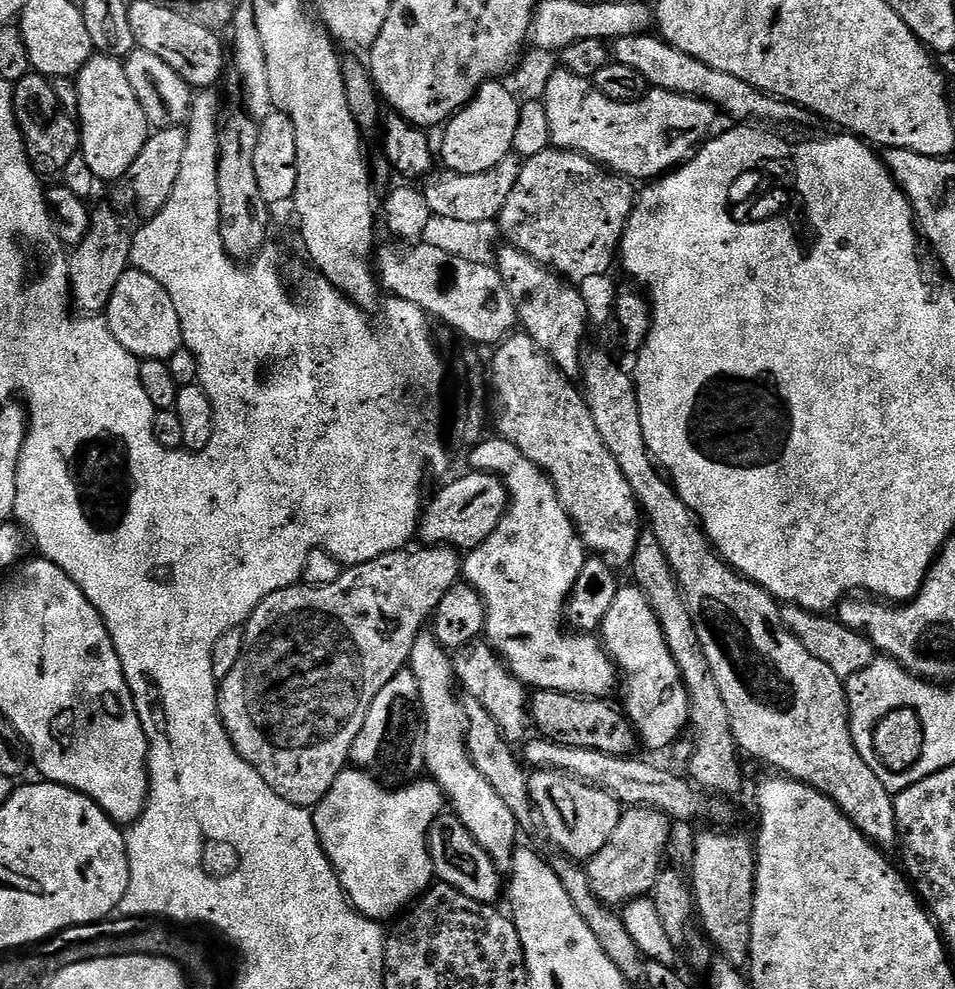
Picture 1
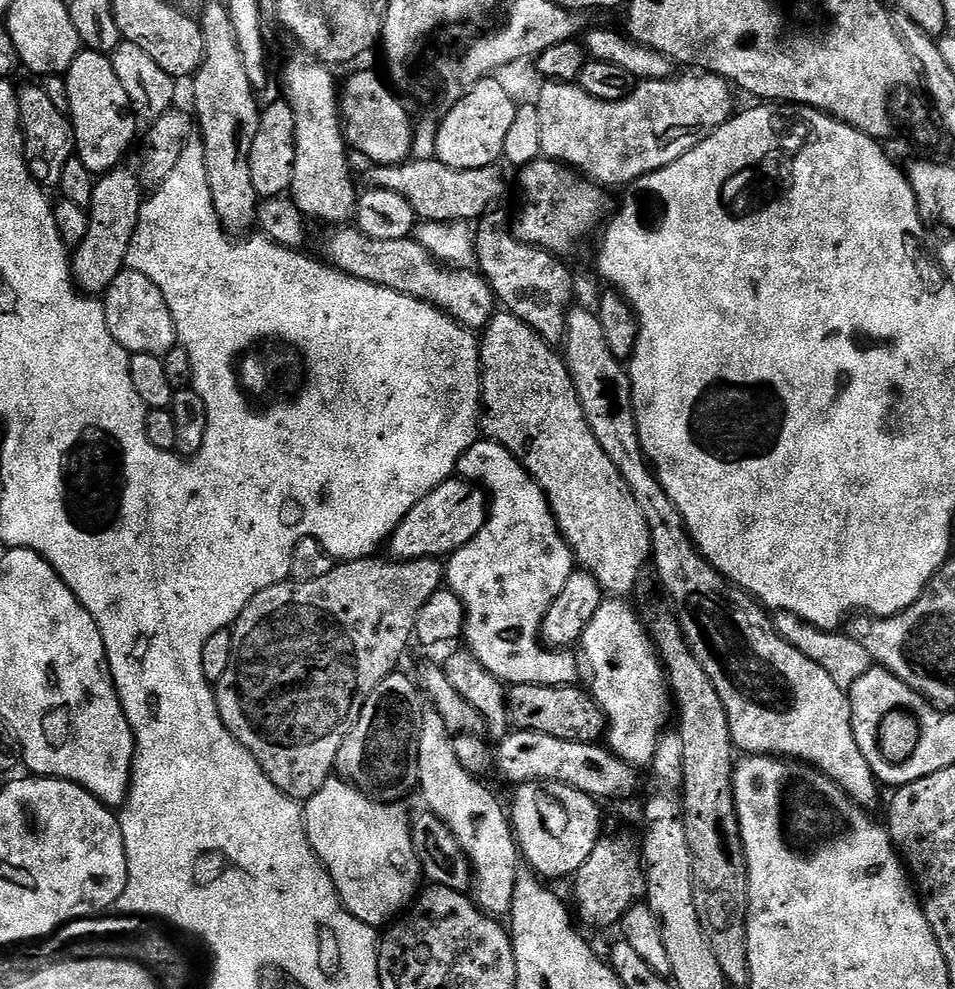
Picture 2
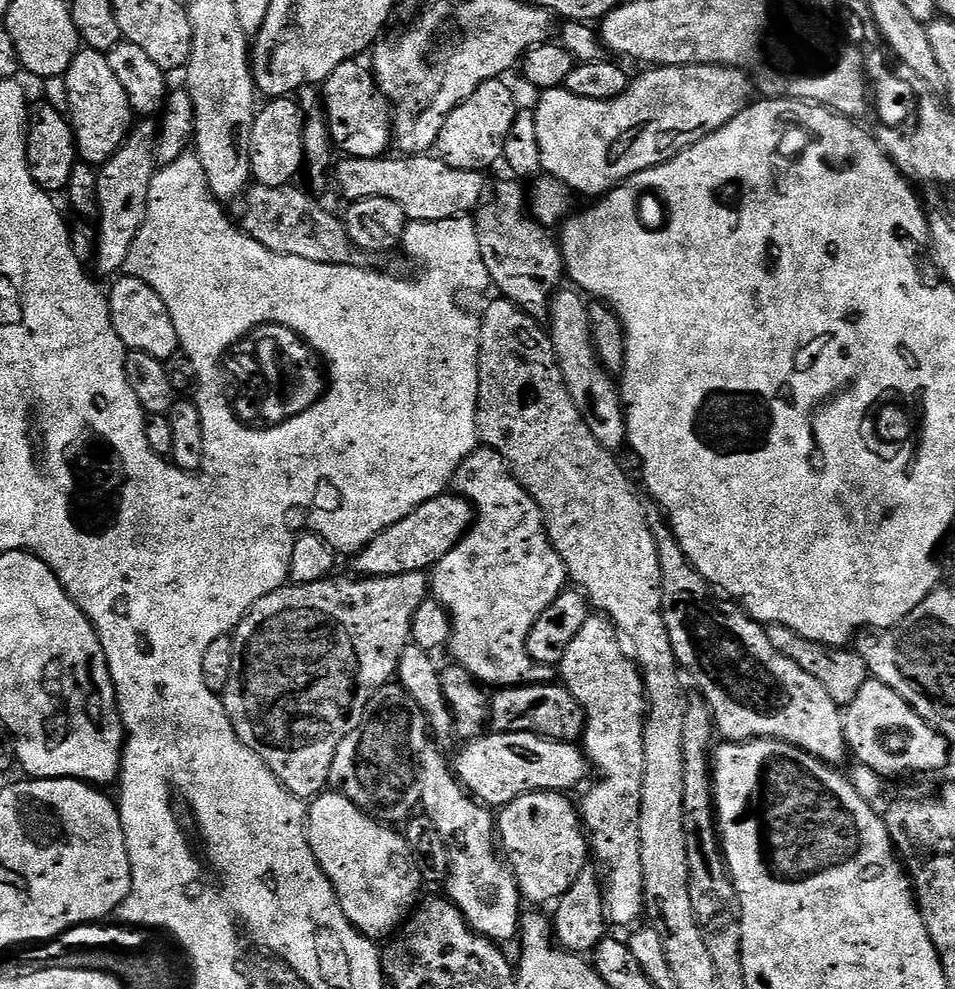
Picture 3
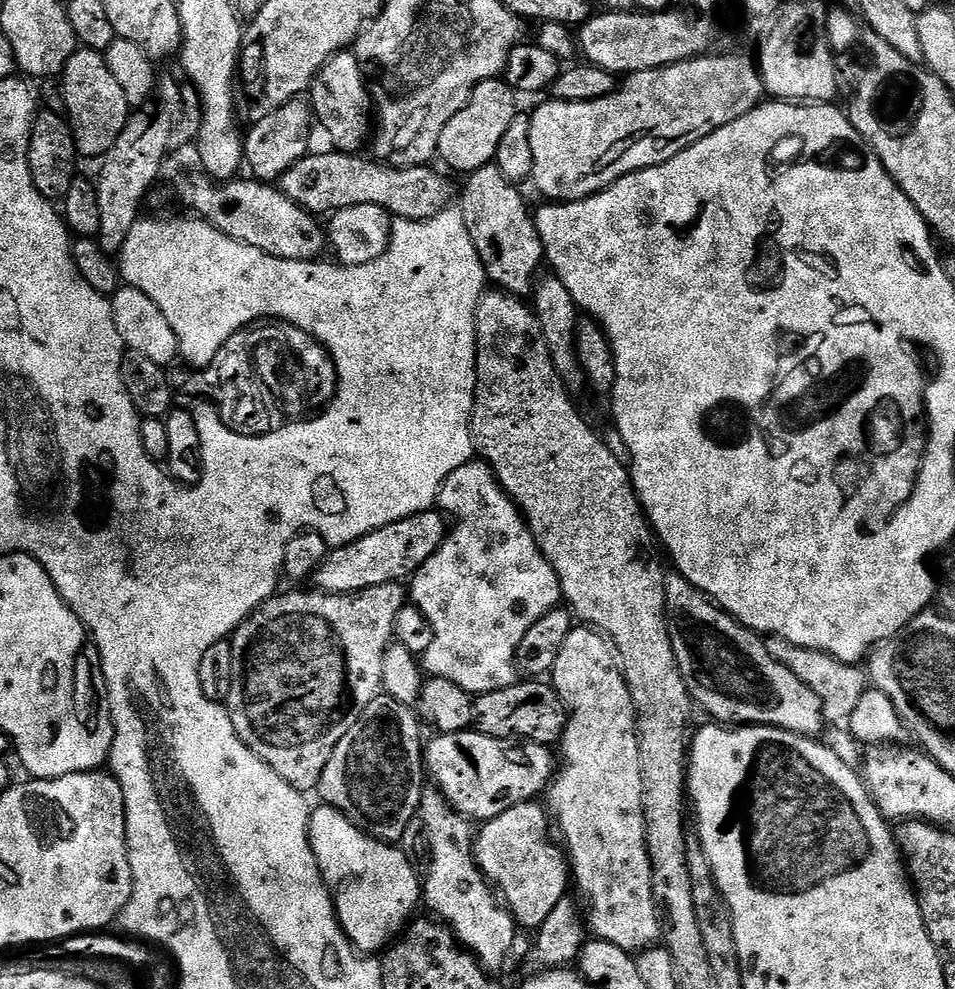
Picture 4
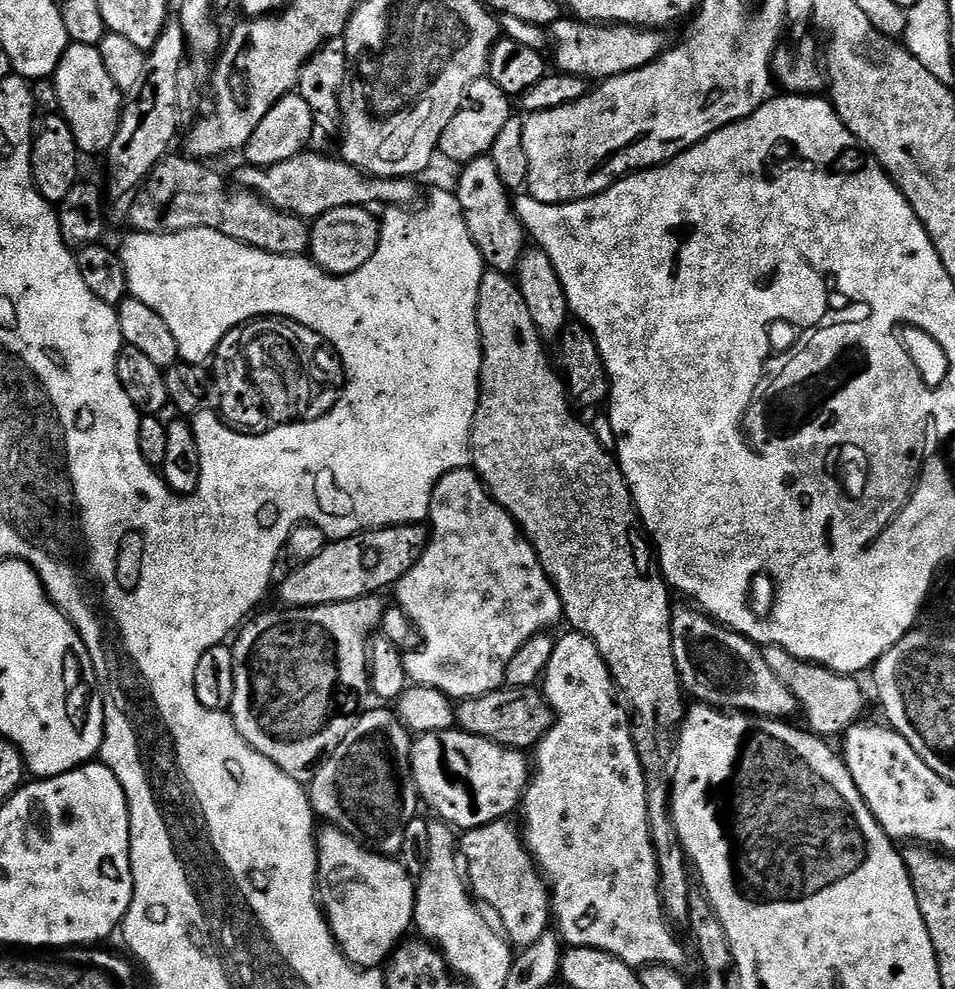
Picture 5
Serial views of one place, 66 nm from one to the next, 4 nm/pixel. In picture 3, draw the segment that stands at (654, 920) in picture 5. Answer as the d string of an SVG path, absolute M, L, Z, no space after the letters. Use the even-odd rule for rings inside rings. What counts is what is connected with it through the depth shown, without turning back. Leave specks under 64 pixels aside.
M589 615L586 626L582 626L574 642L570 642L558 666L558 676L584 707L584 754L591 767L604 775L578 804L591 855L604 863L604 911L613 925L635 925L635 920L646 912L642 842L638 830L644 773L646 697L644 677L640 675L635 659L629 653L627 656L623 647L625 645L616 625L607 616Z

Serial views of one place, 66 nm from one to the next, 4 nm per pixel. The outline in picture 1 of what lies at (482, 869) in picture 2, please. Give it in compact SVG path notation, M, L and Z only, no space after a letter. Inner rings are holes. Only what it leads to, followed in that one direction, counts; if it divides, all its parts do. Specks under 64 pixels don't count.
M421 631L408 664L418 682L420 710L424 718L424 768L443 790L451 811L460 819L462 826L470 830L482 850L490 854L496 867L511 869L512 855L518 847L516 819L514 814L510 814L510 806L506 806L494 786L486 782L482 770L478 770L468 753L468 725L464 711L460 709L458 681L449 649L441 646L431 631Z

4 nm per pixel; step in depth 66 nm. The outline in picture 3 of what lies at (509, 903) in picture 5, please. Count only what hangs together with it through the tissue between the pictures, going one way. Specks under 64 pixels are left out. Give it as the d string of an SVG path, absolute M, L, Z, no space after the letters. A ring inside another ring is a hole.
M527 792L514 802L499 809L496 821L498 844L502 849L503 859L516 874L516 884L520 887L521 897L528 900L529 905L544 906L559 901L570 890L570 886L589 867L590 841L581 821L580 813L575 803L568 801L569 797L563 792Z

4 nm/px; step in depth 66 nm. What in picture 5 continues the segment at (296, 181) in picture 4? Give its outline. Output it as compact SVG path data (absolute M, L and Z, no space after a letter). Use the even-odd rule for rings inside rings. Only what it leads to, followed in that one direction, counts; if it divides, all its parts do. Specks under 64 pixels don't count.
M305 150L278 166L253 168L244 166L240 172L241 189L255 192L270 206L294 216L301 216L309 222L317 220L330 210L346 206L368 208L372 204L384 204L388 208L406 208L415 205L420 192L416 189L417 181L412 178L394 178L383 180L377 176L365 176L356 168L351 168L345 160L333 156L319 156L313 150Z

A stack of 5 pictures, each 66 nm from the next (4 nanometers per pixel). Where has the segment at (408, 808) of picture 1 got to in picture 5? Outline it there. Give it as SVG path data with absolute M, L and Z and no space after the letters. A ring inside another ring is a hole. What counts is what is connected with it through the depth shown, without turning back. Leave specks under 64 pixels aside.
M334 826L319 833L316 870L318 899L344 957L361 970L379 969L414 924L416 885L411 871L399 859L379 856Z

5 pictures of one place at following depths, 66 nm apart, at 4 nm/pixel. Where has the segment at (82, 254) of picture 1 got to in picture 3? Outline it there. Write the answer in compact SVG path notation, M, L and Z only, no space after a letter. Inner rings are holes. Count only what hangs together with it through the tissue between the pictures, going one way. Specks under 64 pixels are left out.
M152 118L141 119L125 138L124 145L105 164L99 165L96 177L98 178L100 225L97 223L94 228L96 234L94 268L104 276L115 277L123 269L126 254L130 254L130 246L134 246L134 238L144 221L144 215L148 209L150 182L152 175L158 171L157 135L157 121Z

